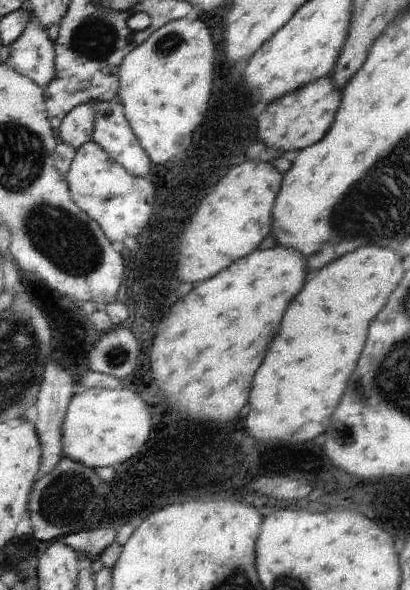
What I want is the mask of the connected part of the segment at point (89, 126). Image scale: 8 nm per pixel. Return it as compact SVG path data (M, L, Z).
M89 102L80 105L68 113L59 128L59 136L63 142L78 149L94 141L98 115L97 103Z

